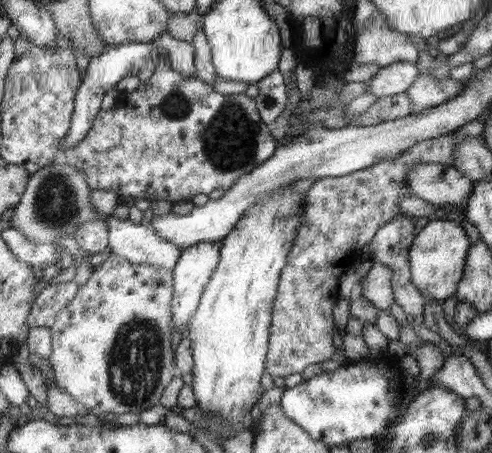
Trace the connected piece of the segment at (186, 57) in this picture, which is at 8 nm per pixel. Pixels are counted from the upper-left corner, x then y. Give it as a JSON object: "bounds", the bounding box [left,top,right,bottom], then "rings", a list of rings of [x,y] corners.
{"bounds":[151,32,196,76],"rings":[[[162,32],[160,36],[151,41],[154,46],[160,46],[171,58],[171,67],[179,70],[184,75],[196,76],[196,48],[191,43],[173,38],[168,32]]]}

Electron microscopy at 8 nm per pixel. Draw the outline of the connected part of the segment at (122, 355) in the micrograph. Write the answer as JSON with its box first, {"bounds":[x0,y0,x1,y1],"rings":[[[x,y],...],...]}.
{"bounds":[49,254,174,415],"rings":[[[112,254],[103,264],[101,264],[94,272],[87,284],[80,287],[75,298],[64,308],[58,316],[56,316],[54,324],[49,328],[51,331],[52,354],[49,361],[53,367],[55,386],[61,392],[70,394],[74,400],[82,403],[88,410],[95,415],[104,414],[105,412],[113,412],[119,415],[125,412],[134,412],[140,414],[147,411],[152,406],[158,404],[164,388],[168,382],[172,382],[174,376],[174,350],[172,350],[172,322],[174,320],[174,273],[167,269],[155,268],[154,265],[131,264],[119,255]]]}

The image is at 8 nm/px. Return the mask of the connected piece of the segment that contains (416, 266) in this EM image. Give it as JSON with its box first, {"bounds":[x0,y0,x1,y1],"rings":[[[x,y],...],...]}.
{"bounds":[411,219,470,303],"rings":[[[432,219],[416,233],[411,249],[412,281],[428,301],[443,303],[456,294],[462,270],[467,263],[466,252],[470,252],[470,238],[458,226],[458,222],[446,219]]]}

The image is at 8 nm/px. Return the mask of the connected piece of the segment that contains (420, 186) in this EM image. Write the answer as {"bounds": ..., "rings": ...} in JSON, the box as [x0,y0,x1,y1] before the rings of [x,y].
{"bounds":[408,165,474,207],"rings":[[[412,165],[408,171],[408,188],[412,195],[438,207],[466,206],[474,181],[450,165]]]}

